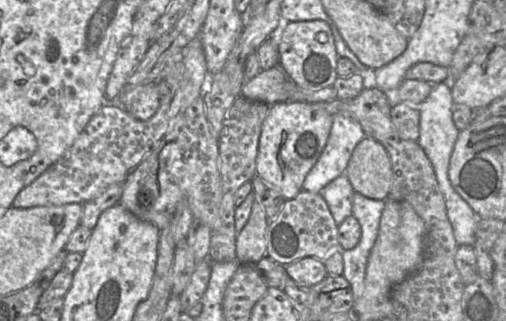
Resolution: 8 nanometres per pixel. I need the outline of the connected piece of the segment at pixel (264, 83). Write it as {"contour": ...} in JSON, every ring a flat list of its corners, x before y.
{"contour":[[279,65,260,70,257,75,245,80,241,95,268,105,285,101,319,103,337,99,337,91,333,86,318,90,305,89,292,81]]}

